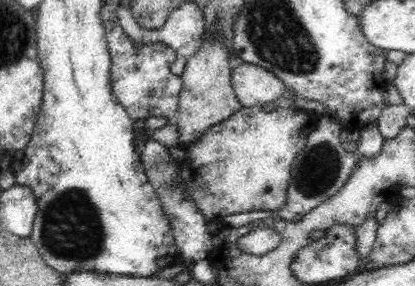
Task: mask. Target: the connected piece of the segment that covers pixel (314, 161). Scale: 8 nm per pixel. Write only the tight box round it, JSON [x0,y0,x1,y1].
[277,116,384,222]

